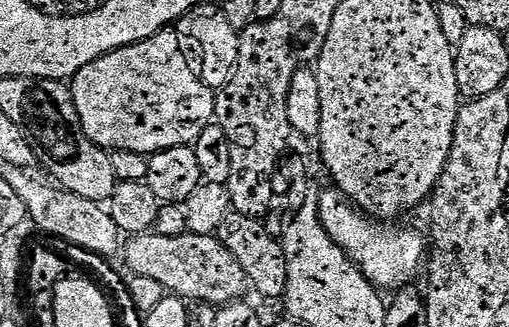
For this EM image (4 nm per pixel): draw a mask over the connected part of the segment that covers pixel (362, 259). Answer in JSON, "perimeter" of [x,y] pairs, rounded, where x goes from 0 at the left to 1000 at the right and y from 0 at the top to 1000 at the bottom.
{"perimeter":[[[635,581],[627,606],[627,657],[633,691],[646,722],[705,817],[729,869],[743,884],[772,881],[813,838],[827,777],[837,774],[835,716],[807,691],[760,691],[749,703],[741,682],[709,654],[697,633],[682,624],[676,599],[662,581]]]}

